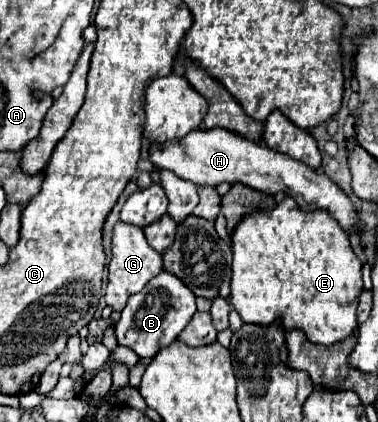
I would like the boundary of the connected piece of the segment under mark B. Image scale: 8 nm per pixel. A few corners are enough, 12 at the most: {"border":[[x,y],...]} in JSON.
{"border":[[163,270],[129,298],[119,346],[153,358],[195,314],[195,296]]}

